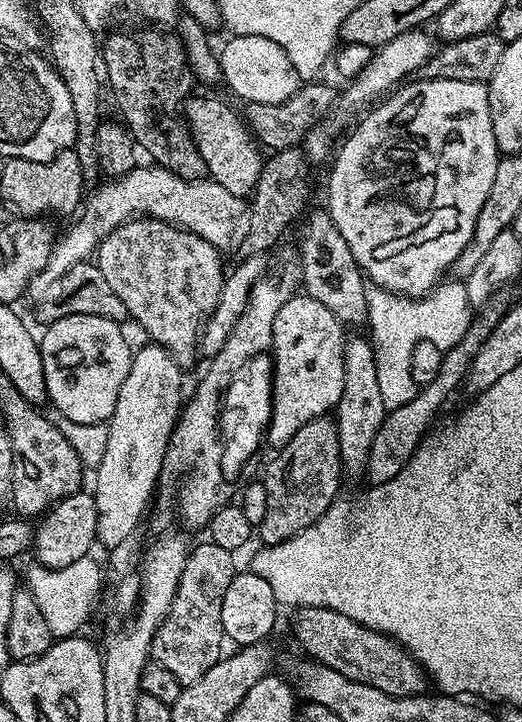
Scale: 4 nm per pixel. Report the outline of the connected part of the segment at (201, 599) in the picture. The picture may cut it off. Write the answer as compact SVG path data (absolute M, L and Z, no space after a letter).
M211 542L203 543L197 548L195 545L194 562L188 563L182 570L174 602L152 639L151 659L166 666L166 670L170 670L182 686L198 682L210 666L222 659L226 645L222 630L222 597L238 571L238 565L232 561L235 560L234 553L222 550L222 546L214 546Z

